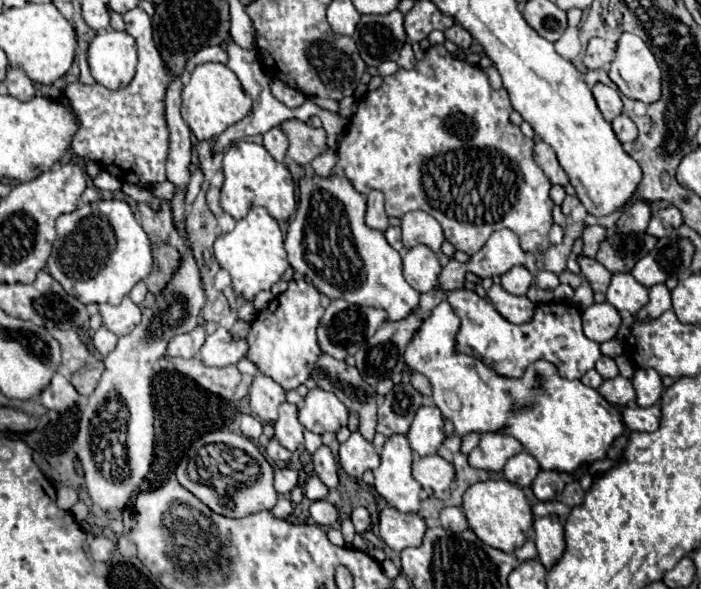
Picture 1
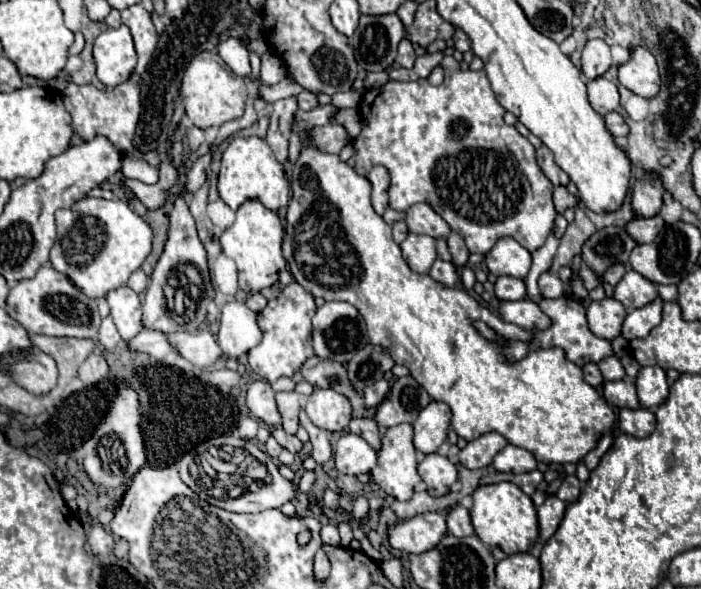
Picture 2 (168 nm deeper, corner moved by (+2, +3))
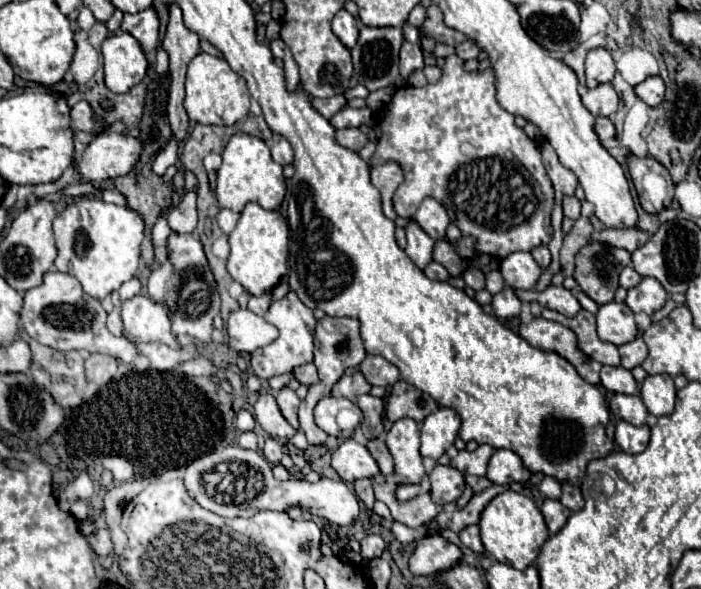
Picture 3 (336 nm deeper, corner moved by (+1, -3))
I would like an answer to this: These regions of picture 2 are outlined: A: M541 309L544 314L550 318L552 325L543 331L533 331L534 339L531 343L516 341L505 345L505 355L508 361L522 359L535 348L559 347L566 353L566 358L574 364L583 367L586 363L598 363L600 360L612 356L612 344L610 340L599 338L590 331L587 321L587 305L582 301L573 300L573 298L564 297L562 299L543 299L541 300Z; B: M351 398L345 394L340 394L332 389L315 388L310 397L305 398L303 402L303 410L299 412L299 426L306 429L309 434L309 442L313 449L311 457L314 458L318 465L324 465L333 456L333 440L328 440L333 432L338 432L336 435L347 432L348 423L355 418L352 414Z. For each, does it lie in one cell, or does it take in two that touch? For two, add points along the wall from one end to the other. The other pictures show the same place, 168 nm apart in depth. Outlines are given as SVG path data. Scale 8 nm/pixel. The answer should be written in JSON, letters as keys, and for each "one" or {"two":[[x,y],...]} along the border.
{"A":"one","B":{"two":[[303,409],[307,417],[315,425],[322,427],[330,435]]}}

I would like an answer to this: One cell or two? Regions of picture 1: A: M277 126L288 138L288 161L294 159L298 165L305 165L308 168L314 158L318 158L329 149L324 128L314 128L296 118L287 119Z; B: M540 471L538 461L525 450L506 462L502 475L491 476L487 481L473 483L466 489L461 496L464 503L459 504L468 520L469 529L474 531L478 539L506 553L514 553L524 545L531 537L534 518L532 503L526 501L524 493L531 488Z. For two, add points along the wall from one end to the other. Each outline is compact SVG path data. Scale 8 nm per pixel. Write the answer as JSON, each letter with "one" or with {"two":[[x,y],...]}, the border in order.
{"A":"one","B":{"two":[[501,475],[510,482],[526,489]]}}

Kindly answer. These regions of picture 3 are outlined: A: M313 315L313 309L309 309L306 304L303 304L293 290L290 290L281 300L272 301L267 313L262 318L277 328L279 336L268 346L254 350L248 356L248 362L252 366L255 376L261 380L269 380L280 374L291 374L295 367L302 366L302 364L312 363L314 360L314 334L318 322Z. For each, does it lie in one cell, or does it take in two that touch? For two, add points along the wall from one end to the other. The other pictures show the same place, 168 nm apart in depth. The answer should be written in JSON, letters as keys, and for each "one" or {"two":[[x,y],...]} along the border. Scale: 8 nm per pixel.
{"A":"one"}

